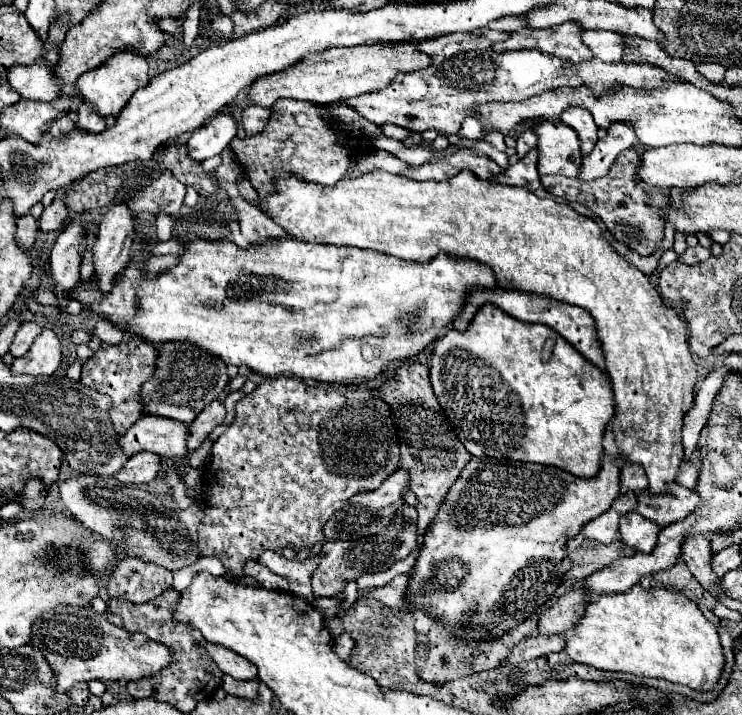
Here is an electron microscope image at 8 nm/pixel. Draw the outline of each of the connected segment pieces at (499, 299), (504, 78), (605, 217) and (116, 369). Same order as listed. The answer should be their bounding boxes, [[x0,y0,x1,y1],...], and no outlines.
[[452,288,604,368],[338,32,680,134],[569,148,666,256],[80,336,158,434]]

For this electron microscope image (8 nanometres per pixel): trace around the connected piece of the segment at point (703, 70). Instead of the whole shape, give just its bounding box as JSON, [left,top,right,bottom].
[696,62,726,84]

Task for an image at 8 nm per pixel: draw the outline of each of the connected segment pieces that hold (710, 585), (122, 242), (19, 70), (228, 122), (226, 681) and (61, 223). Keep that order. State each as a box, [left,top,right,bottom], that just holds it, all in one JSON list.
[[682,536,724,598],[92,202,136,294],[8,58,60,102],[188,112,238,162],[222,676,248,696],[38,194,70,232]]

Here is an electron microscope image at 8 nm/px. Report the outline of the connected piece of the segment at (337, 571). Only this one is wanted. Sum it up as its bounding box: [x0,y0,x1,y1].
[312,504,416,596]

